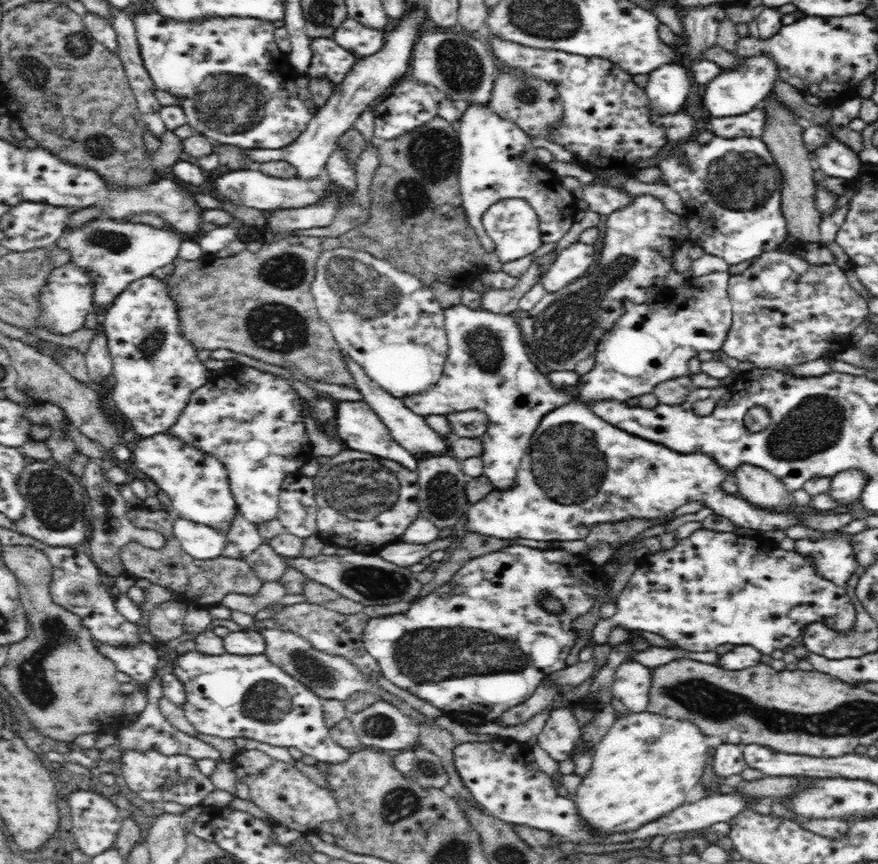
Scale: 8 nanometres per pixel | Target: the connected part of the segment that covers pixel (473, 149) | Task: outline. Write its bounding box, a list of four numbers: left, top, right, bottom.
[454,104,577,253]

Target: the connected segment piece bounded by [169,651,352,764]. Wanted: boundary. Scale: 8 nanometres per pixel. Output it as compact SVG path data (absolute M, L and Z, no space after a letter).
M192 651L169 655L173 656L171 671L186 688L182 710L198 733L234 740L251 738L286 748L294 746L317 761L331 764L350 758L352 751L342 748L330 737L322 699L275 666L265 654L209 656Z

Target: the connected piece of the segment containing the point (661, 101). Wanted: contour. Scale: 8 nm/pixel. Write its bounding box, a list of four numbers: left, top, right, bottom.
[644,62,696,116]

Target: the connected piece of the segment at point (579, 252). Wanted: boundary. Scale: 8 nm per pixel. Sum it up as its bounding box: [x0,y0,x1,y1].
[541,242,596,292]

